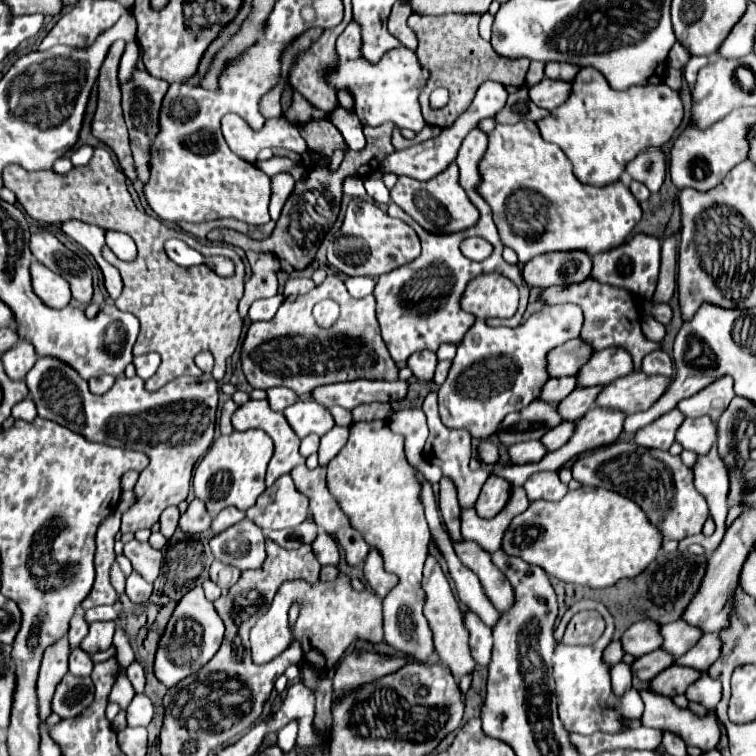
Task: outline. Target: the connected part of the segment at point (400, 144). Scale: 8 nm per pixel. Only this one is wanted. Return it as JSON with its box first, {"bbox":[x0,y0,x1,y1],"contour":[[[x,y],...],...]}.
{"bbox":[392,127,424,149],"contour":[[[395,127],[392,133],[392,145],[396,147],[396,149],[406,149],[406,147],[410,147],[410,145],[416,145],[416,143],[420,143],[420,141],[424,141],[424,137],[422,137],[422,133],[418,133],[416,135],[416,139],[404,139],[402,137],[400,130],[398,127]]]}

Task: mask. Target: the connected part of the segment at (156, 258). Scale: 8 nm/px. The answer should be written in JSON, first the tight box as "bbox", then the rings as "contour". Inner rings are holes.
{"bbox":[2,147,246,391],"contour":[[[96,147],[94,151],[94,159],[86,165],[86,167],[74,167],[68,175],[58,175],[54,171],[36,171],[36,173],[30,173],[26,169],[22,169],[20,165],[8,165],[2,173],[2,181],[4,185],[14,191],[18,203],[26,209],[26,213],[40,221],[40,223],[64,223],[68,219],[80,219],[80,221],[86,221],[86,223],[94,223],[94,225],[100,225],[100,227],[108,227],[108,229],[114,229],[114,231],[122,231],[126,235],[130,235],[138,247],[138,257],[136,261],[132,263],[124,263],[120,259],[116,259],[116,255],[106,249],[104,251],[104,259],[108,259],[114,267],[120,269],[122,273],[122,281],[124,281],[124,289],[122,289],[122,295],[116,299],[116,307],[120,311],[128,311],[132,315],[138,317],[140,321],[140,335],[138,335],[138,341],[134,345],[134,357],[136,355],[146,355],[146,353],[158,353],[162,357],[162,365],[160,369],[156,371],[156,375],[152,375],[148,381],[146,381],[146,389],[148,391],[156,391],[160,387],[164,387],[168,381],[180,377],[180,375],[192,375],[192,377],[200,377],[202,371],[194,365],[194,357],[202,351],[202,349],[208,349],[212,355],[214,355],[214,379],[220,381],[226,373],[226,359],[234,353],[238,341],[240,341],[240,333],[242,333],[242,327],[244,327],[244,321],[240,319],[238,315],[238,301],[242,299],[242,291],[244,291],[244,277],[246,277],[246,271],[244,271],[244,263],[242,259],[238,257],[238,253],[228,247],[228,245],[206,245],[206,243],[200,243],[196,237],[188,235],[188,233],[180,233],[180,231],[174,231],[170,227],[166,227],[164,223],[160,223],[158,219],[146,215],[144,211],[138,211],[134,201],[132,201],[132,195],[128,193],[128,187],[126,187],[126,177],[122,171],[116,169],[114,161],[112,161],[112,155],[108,149],[104,147]],[[172,237],[178,237],[182,241],[186,241],[192,249],[200,251],[200,253],[222,253],[226,257],[230,257],[234,263],[236,263],[236,275],[234,277],[218,277],[214,271],[210,271],[210,267],[206,265],[198,265],[198,267],[180,267],[176,265],[164,251],[164,243]]]}

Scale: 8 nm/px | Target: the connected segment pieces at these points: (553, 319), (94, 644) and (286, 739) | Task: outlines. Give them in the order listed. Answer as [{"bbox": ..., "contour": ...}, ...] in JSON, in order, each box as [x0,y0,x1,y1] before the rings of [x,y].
[{"bbox":[438,303,582,439],"contour":[[[572,303],[546,305],[514,329],[488,327],[478,319],[458,345],[450,373],[438,391],[442,421],[448,427],[470,431],[474,439],[494,435],[508,413],[520,411],[540,397],[542,385],[550,379],[546,371],[548,351],[578,337],[582,323],[582,311]]]},{"bbox":[80,621,116,653],"contour":[[[100,621],[100,623],[90,623],[90,633],[86,639],[80,643],[80,647],[86,653],[96,653],[96,651],[106,651],[112,645],[112,635],[114,635],[116,623],[114,621]]]},{"bbox":[277,721,298,752],"contour":[[[291,721],[277,733],[277,744],[284,752],[292,750],[296,745],[298,722]]]}]

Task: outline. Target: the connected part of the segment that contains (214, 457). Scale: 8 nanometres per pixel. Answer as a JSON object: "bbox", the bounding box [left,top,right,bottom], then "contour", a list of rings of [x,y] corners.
{"bbox":[192,429,274,517],"contour":[[[248,429],[244,433],[234,431],[232,435],[220,435],[212,443],[200,465],[196,467],[192,483],[194,495],[206,503],[208,513],[212,517],[218,515],[228,505],[246,511],[246,507],[252,507],[258,495],[266,489],[264,473],[272,453],[274,453],[272,439],[262,429]]]}

